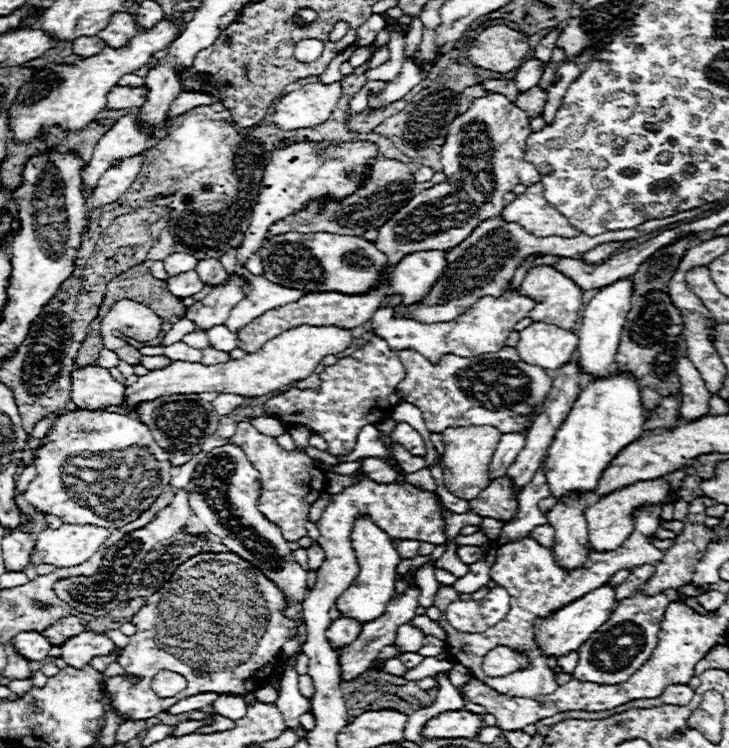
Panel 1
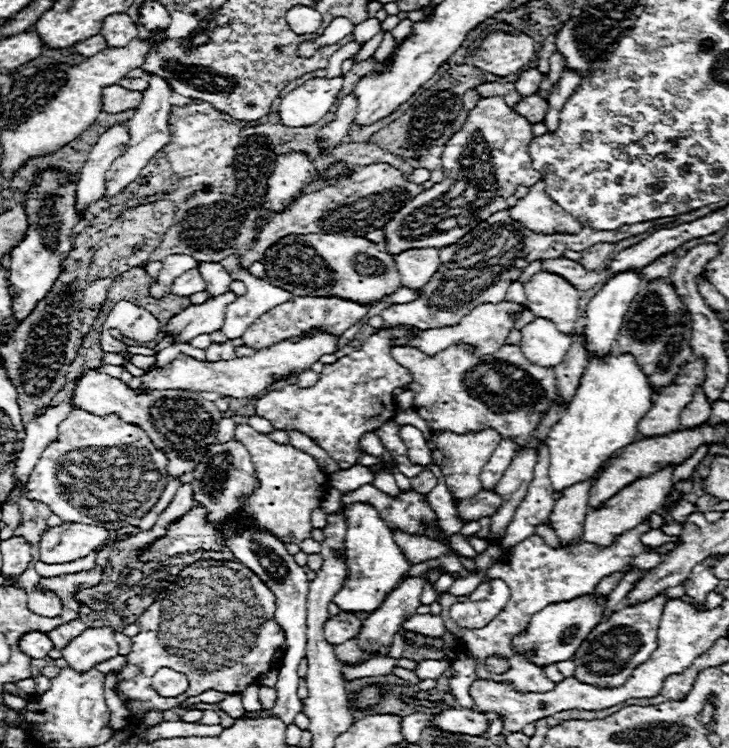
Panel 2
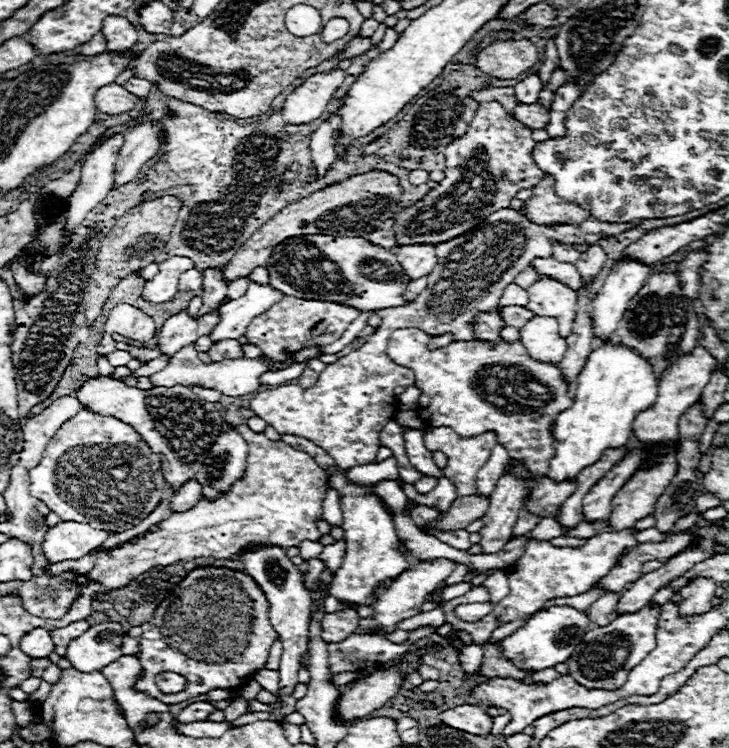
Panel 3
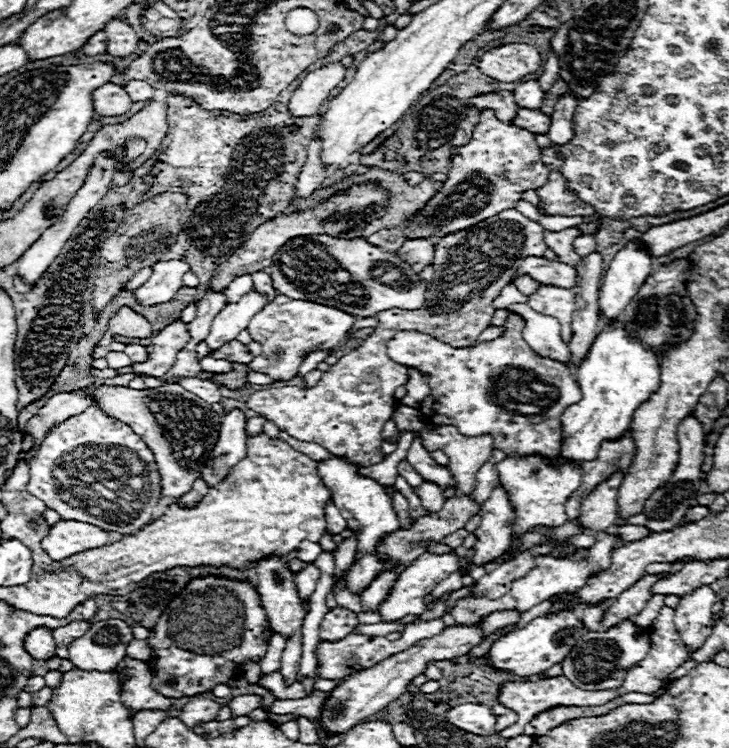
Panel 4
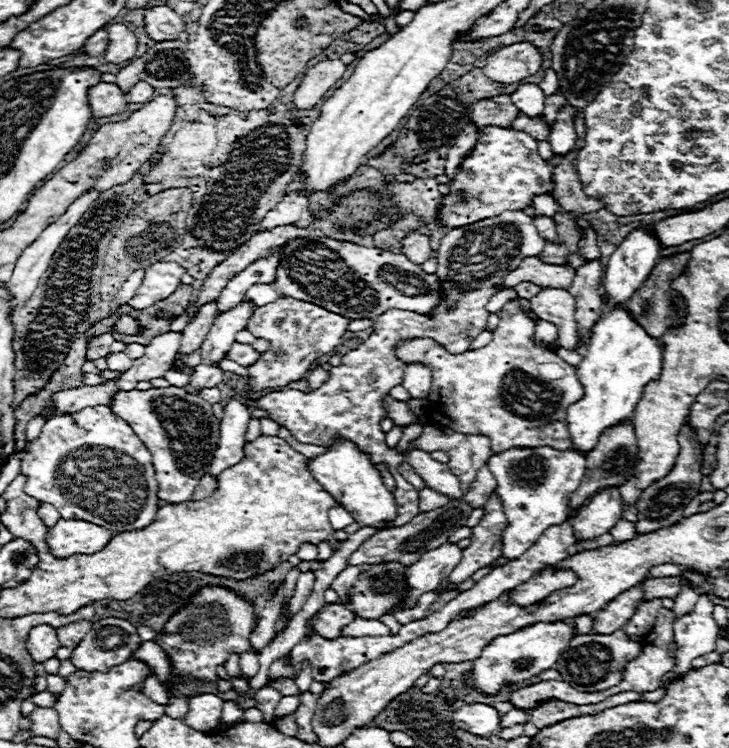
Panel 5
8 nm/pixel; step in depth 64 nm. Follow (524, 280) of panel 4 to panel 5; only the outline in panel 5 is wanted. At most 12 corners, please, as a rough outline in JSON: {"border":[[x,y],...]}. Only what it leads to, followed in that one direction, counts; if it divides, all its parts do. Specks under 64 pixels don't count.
{"border":[[520,282],[514,286],[520,298],[530,300],[542,286],[532,282]]}

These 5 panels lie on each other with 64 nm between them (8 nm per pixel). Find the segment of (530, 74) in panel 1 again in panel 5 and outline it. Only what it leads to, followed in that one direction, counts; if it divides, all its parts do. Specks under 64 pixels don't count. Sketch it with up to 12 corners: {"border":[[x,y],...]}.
{"border":[[522,84],[512,96],[514,106],[540,116],[544,92],[538,84]]}

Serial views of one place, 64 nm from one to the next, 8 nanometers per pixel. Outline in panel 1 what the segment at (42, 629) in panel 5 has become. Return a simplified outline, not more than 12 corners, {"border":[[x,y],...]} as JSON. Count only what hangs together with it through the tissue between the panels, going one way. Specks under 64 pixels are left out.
{"border":[[22,632],[14,650],[26,660],[48,656],[50,642],[40,632]]}

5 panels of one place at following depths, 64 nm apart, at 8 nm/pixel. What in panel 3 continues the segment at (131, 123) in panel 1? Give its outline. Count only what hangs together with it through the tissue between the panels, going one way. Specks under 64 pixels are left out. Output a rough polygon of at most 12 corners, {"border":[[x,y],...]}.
{"border":[[124,136],[92,150],[70,196],[74,230],[112,190],[114,164]]}

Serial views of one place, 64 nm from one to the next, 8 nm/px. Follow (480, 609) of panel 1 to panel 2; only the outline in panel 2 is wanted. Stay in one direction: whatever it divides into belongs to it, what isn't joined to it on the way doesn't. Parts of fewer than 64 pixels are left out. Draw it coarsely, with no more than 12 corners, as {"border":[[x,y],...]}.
{"border":[[488,580],[490,596],[457,602],[450,617],[461,627],[479,629],[506,606],[506,584]]}

